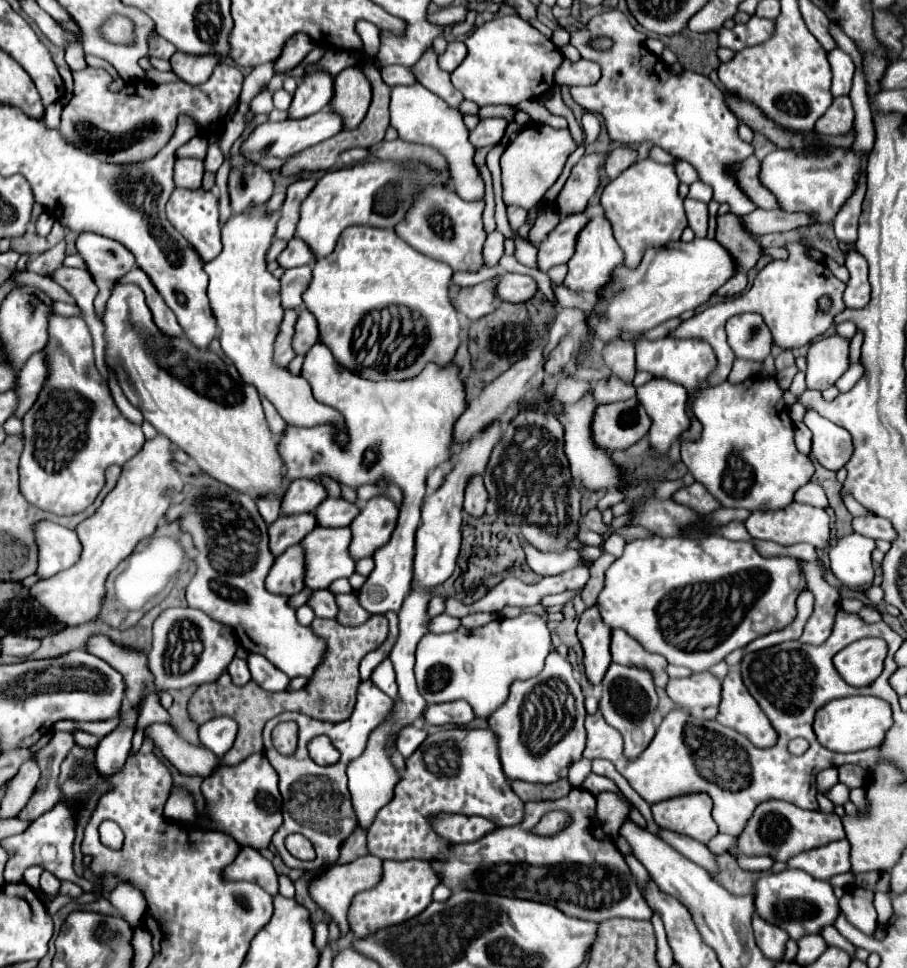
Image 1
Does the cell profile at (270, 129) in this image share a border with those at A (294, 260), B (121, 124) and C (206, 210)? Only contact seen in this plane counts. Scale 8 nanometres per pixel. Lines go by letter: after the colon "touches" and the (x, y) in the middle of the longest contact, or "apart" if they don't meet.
A: apart
B: apart
C: apart

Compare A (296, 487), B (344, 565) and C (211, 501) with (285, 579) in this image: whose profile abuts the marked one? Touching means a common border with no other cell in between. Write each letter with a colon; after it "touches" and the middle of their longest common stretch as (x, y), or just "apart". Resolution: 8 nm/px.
A: apart
B: touches (305, 563)
C: touches (268, 588)

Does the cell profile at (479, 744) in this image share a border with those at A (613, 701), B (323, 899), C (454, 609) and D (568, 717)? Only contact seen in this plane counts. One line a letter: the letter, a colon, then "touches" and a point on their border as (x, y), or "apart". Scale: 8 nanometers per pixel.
A: apart
B: touches (376, 856)
C: apart
D: touches (499, 755)

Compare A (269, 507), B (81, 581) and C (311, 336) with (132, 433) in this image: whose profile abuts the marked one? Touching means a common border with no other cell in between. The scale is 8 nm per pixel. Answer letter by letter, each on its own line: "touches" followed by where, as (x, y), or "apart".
A: apart
B: touches (135, 455)
C: apart

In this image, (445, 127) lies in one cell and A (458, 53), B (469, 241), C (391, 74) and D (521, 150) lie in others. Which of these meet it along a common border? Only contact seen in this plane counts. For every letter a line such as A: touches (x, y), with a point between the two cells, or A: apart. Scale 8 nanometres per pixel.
A: apart
B: touches (463, 199)
C: touches (403, 84)
D: apart

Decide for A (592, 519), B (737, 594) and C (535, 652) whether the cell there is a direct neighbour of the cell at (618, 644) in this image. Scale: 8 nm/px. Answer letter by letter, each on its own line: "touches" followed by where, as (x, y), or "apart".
A: apart
B: touches (641, 644)
C: apart

